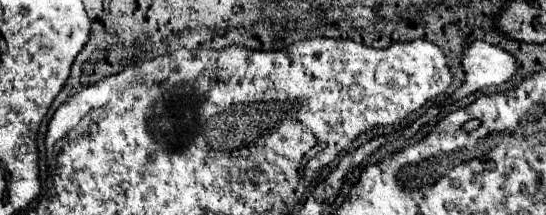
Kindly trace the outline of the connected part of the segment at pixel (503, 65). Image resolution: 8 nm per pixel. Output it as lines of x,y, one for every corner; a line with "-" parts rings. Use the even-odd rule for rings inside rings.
476,40
462,54
462,68
466,80
462,88
452,94
453,102
462,100
468,94
482,90
486,86
500,86
508,82
516,74
518,62
506,50

